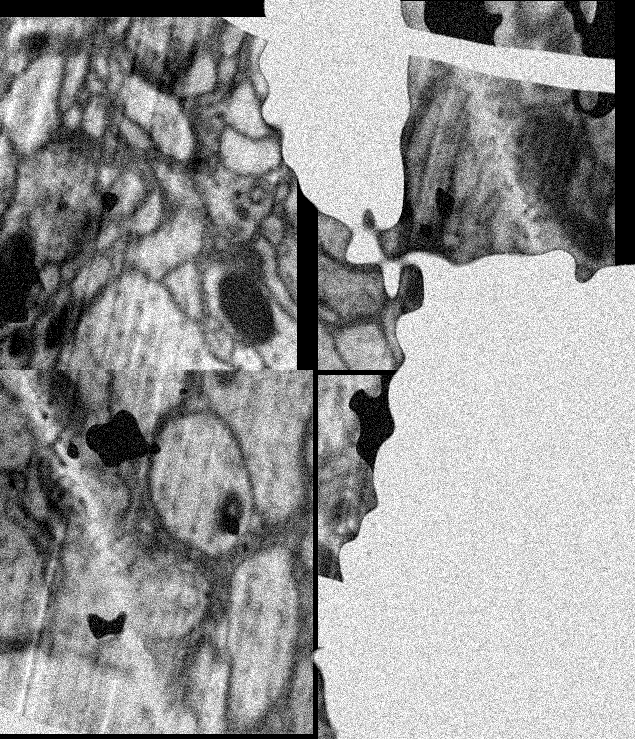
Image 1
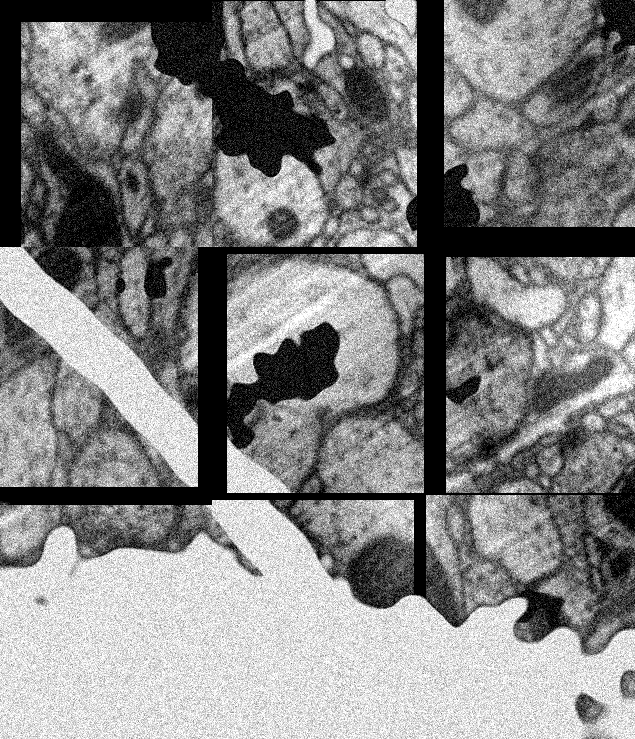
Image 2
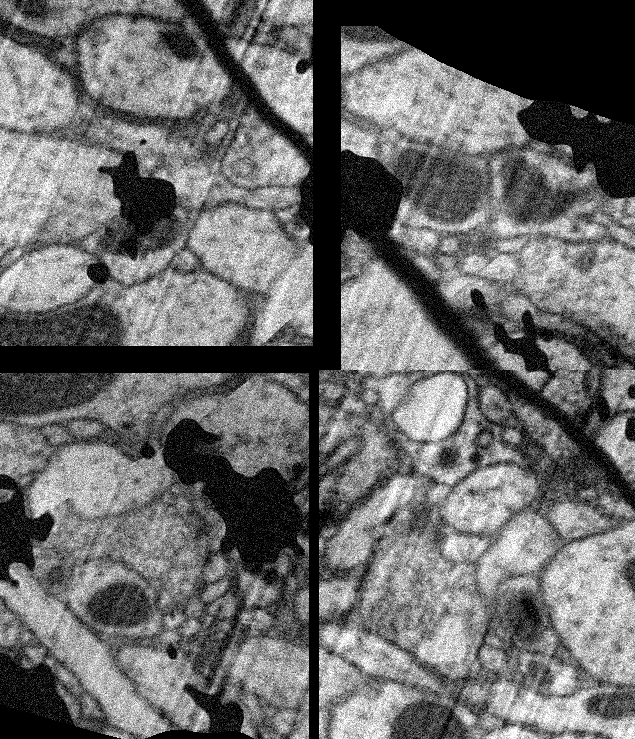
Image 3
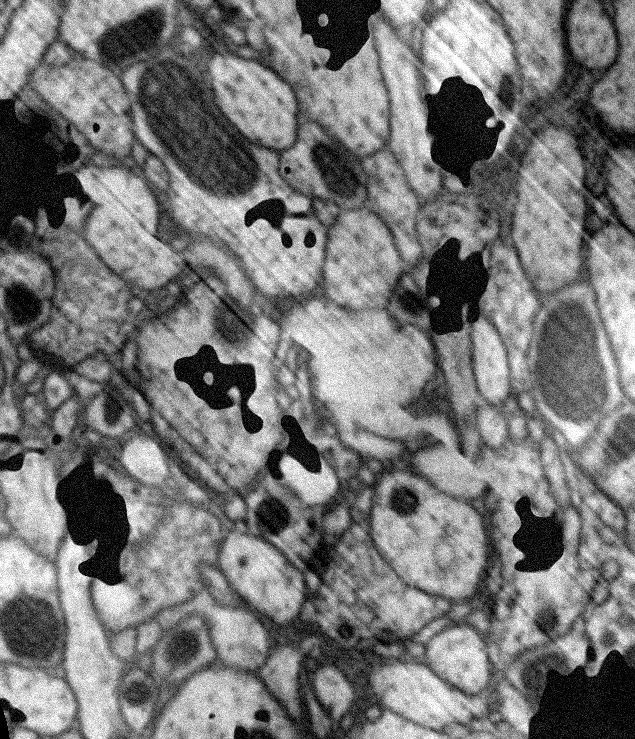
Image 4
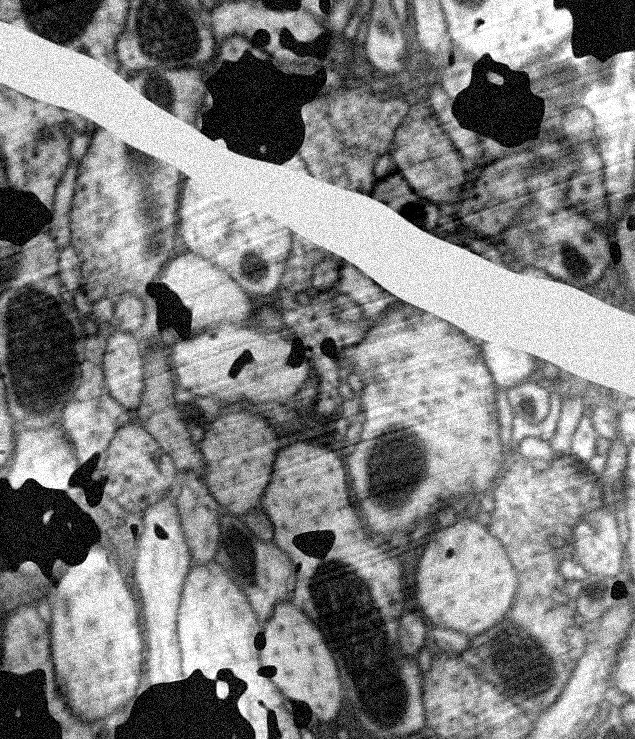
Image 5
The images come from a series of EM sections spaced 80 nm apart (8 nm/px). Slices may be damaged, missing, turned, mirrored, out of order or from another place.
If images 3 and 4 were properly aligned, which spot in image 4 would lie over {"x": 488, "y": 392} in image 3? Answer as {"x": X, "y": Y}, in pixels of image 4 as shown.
{"x": 345, "y": 521}

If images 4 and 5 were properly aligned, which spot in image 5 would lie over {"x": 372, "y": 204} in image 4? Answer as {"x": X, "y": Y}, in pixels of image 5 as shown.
{"x": 217, "y": 520}

